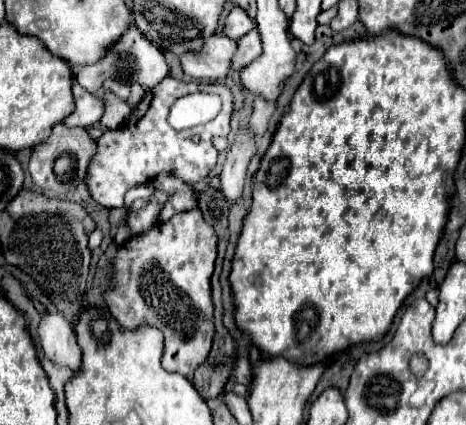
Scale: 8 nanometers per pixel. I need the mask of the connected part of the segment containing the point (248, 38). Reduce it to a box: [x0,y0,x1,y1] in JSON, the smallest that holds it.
[232,29,262,69]

